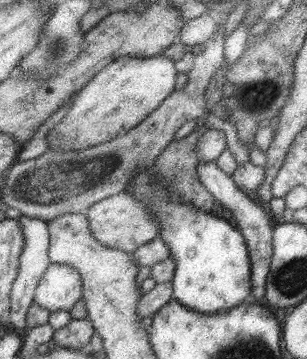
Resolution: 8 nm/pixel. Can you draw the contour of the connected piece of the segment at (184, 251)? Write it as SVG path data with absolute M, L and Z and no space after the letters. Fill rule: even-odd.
M154 166L139 171L124 190L155 209L155 221L159 221L157 237L165 241L169 257L175 261L172 298L185 308L203 314L229 310L239 302L258 303L251 298L249 255L241 233L223 218L171 198L168 179L155 174Z

